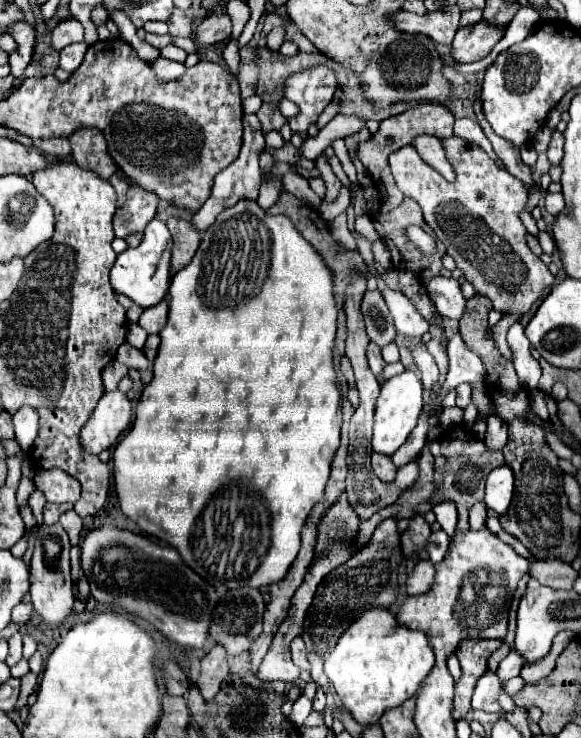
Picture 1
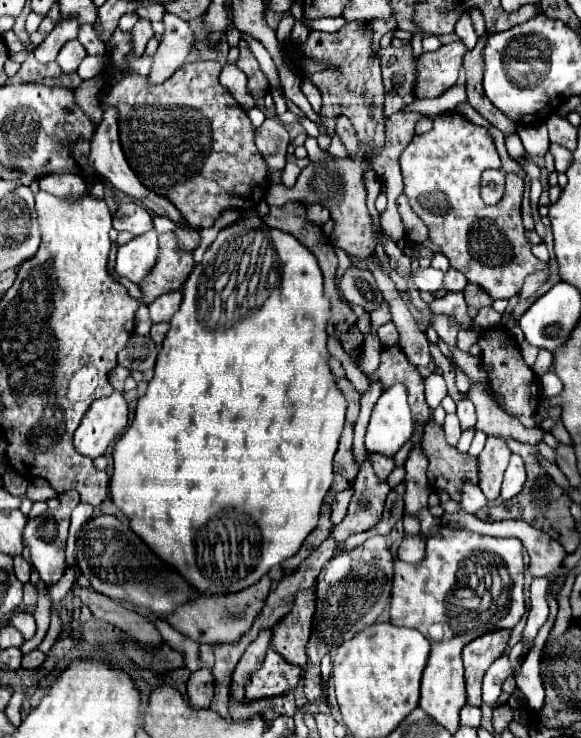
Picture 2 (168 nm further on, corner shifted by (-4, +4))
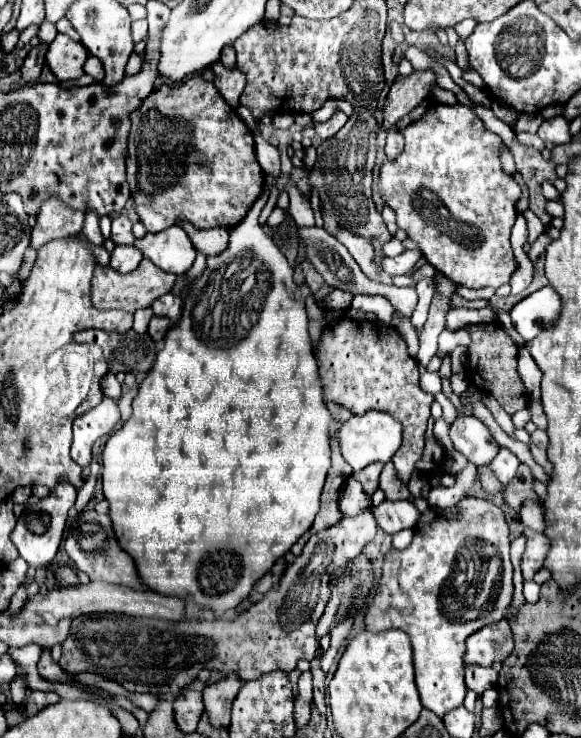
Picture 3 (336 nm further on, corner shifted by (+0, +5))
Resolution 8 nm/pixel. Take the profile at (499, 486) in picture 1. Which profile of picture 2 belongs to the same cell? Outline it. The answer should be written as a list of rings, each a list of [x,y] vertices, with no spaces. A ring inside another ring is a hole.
[[[518,454],[510,456],[510,464],[504,472],[504,482],[502,482],[502,490],[500,490],[500,498],[504,502],[508,502],[510,498],[514,498],[520,490],[522,484],[526,482],[526,470],[524,470],[524,462]]]

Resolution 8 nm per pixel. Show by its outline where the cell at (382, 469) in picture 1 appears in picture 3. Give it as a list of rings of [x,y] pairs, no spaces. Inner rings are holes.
[[[374,463],[374,465],[368,465],[366,469],[358,471],[358,473],[352,473],[352,477],[362,483],[366,495],[372,495],[378,489],[378,477],[380,477],[382,467],[384,467],[382,463]]]

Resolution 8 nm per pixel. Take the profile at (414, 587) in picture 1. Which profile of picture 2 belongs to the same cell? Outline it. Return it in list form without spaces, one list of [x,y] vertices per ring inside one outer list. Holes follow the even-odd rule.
[[[404,536],[400,548],[398,548],[398,558],[408,564],[420,564],[424,560],[424,550],[426,550],[426,538],[420,536]]]

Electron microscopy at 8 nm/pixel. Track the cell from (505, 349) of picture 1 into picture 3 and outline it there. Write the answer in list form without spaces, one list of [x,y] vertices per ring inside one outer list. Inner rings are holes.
[[[544,233],[544,235],[540,235],[540,237],[538,237],[538,239],[532,243],[532,247],[530,247],[530,251],[528,251],[527,255],[529,259],[532,259],[533,264],[535,264],[536,259],[538,259],[540,255],[544,253],[544,249],[548,247],[548,243],[550,243],[550,241],[552,241],[552,239],[550,239],[550,237]]]

